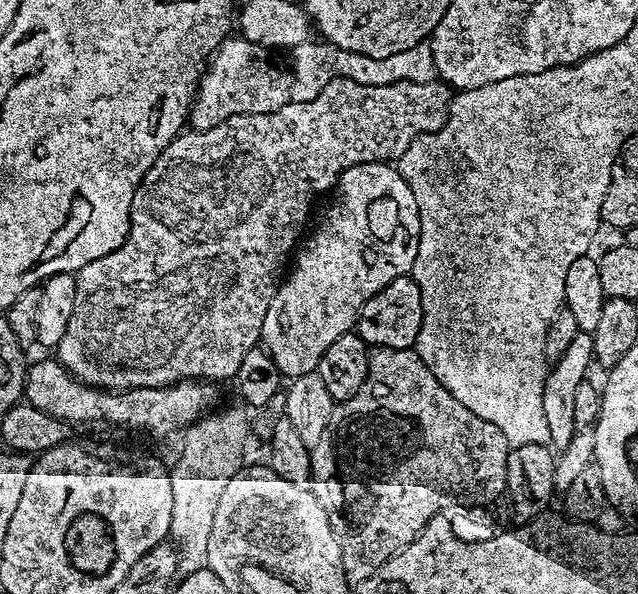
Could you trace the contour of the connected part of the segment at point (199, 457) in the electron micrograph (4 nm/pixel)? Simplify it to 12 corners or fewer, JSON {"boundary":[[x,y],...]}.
{"boundary":[[234,408],[185,429],[169,469],[178,572],[206,567],[224,486],[240,471]]}

